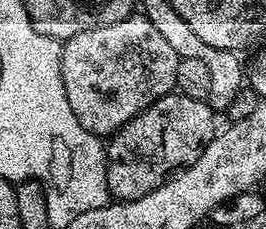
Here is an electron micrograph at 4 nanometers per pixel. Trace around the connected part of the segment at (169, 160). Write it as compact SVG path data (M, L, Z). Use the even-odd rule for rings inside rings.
M172 91L145 107L129 123L110 134L107 150L107 192L115 201L136 201L161 187L167 178L186 169L215 137L216 110L206 101Z

